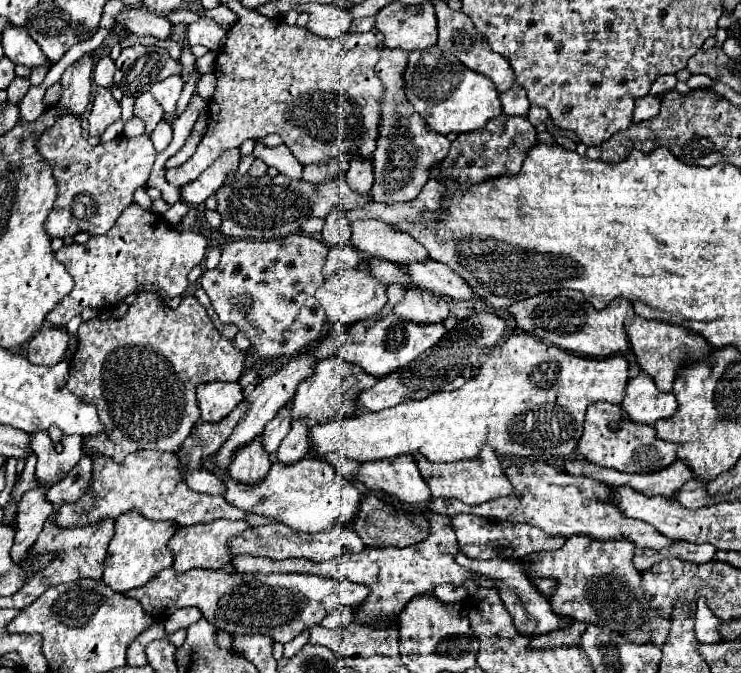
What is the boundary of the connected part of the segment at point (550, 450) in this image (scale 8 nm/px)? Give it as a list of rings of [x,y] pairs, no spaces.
[[[519,334],[511,336],[491,358],[487,358],[479,366],[479,374],[475,374],[461,388],[451,392],[433,392],[423,400],[407,400],[379,412],[365,412],[345,420],[311,426],[309,442],[315,456],[341,452],[359,464],[393,456],[397,458],[403,454],[421,454],[429,462],[475,460],[483,446],[491,446],[497,454],[503,456],[531,456],[535,460],[543,460],[549,456],[567,456],[573,452],[581,438],[587,406],[593,402],[619,404],[625,394],[625,384],[627,360],[621,354],[609,358],[585,358],[573,352],[565,352],[555,344],[533,340],[529,334]]]

